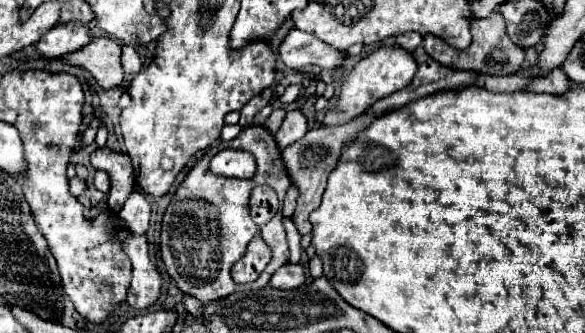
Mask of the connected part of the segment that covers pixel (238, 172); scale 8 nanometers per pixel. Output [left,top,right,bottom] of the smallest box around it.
[211,150,257,178]

